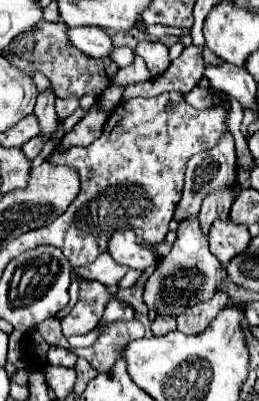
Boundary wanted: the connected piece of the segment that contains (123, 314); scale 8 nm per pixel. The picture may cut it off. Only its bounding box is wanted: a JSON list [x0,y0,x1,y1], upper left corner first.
[101,300,134,326]

